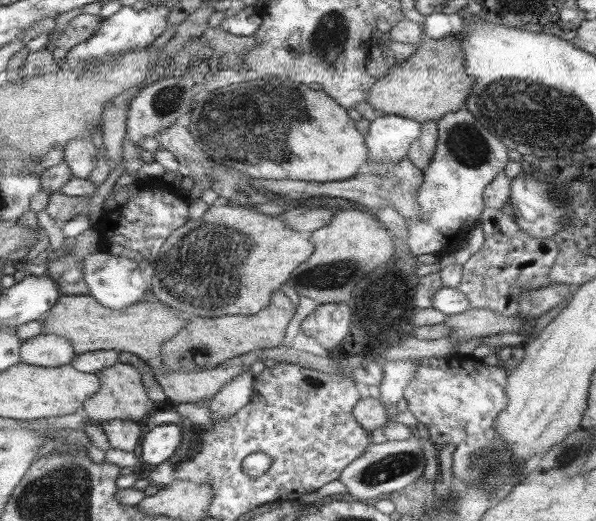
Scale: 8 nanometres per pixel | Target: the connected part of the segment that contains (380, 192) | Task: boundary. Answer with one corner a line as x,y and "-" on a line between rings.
405,158
399,163
395,163
393,170
385,176
374,174
365,169
354,178
336,182
312,182
288,179
274,180
254,178
252,176
250,176
249,181
253,186
257,186
257,188
263,188
263,190
269,190
269,192
279,194
279,196
287,196
291,200
302,203
307,198
330,196
332,198
344,198
354,206
373,211
390,207
407,221
408,219
418,219
420,213
422,213
422,208
420,208
419,204
419,190
425,181
425,174
409,158

